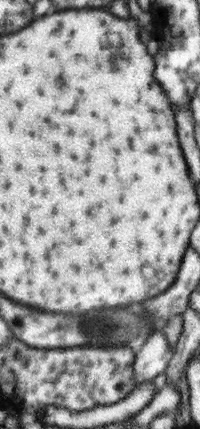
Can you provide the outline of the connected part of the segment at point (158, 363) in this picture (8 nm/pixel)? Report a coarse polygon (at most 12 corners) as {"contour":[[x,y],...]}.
{"contour":[[161,331],[135,352],[134,387],[163,373],[174,349]]}

